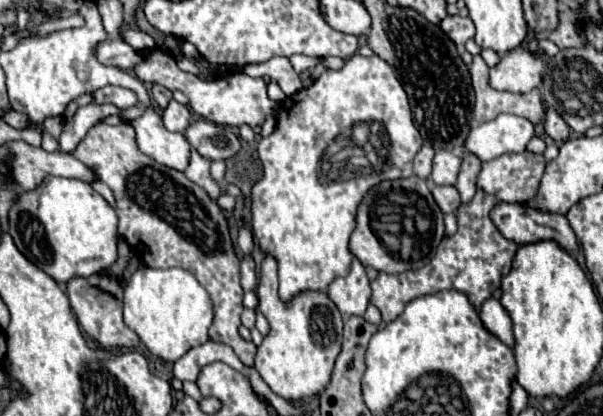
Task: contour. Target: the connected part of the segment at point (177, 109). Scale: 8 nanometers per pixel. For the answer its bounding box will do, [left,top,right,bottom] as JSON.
[162,100,192,132]

